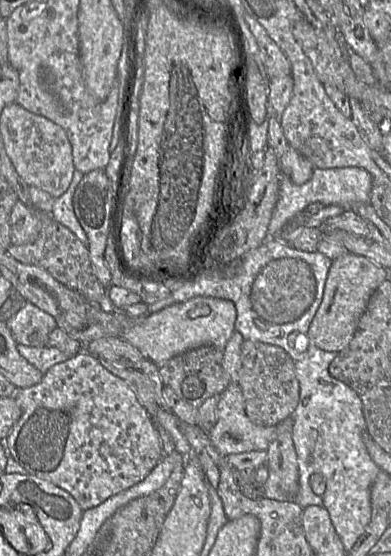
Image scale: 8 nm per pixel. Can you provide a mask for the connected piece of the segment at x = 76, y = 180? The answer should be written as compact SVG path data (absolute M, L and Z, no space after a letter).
M75 170L73 179L68 190L60 197L55 198L52 210L50 212L50 216L56 222L67 227L71 232L73 232L77 236L77 238L81 242L87 245L87 236L74 213L72 203L72 198L75 189L77 188L83 176L83 173Z

